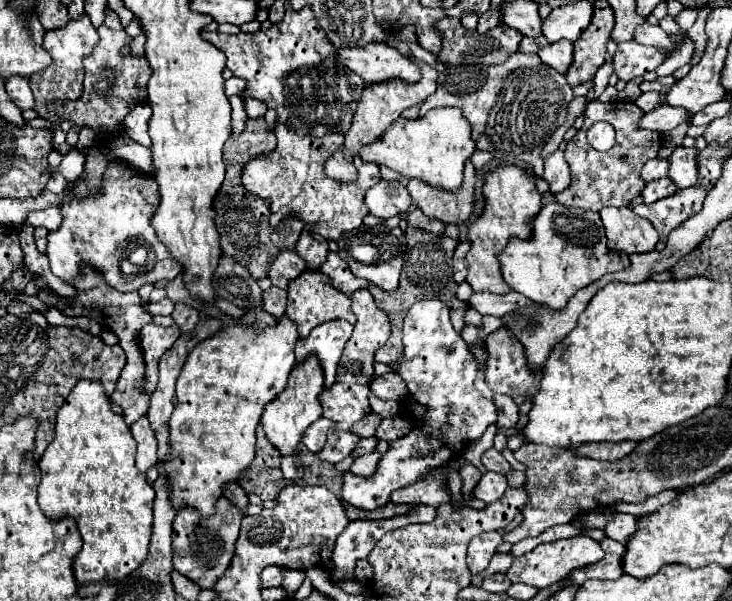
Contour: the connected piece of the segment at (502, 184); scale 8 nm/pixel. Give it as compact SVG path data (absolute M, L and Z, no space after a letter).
M505 165L505 167L497 167L491 173L485 173L483 177L485 209L473 223L469 223L467 229L467 237L471 243L471 249L467 253L467 261L469 261L467 283L473 287L473 291L487 289L497 295L511 291L511 287L501 277L499 261L495 255L507 247L511 235L517 235L521 239L527 239L531 235L529 219L535 217L541 209L541 195L537 193L535 179L537 179L535 173L521 169L517 165Z

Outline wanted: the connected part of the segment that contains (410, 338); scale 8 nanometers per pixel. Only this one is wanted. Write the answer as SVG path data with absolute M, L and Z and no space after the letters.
M439 299L417 301L403 321L403 357L391 363L409 389L409 397L425 407L423 417L411 417L411 431L389 443L389 451L381 455L371 477L343 473L343 503L363 511L373 511L391 501L395 489L409 487L423 479L429 471L448 463L452 455L459 457L471 441L477 441L485 429L497 421L497 407L485 399L473 385L477 365L469 355L465 341L449 321L449 309Z

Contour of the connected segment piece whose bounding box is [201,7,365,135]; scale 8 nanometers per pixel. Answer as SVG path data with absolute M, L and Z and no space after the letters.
M287 7L285 19L271 25L267 31L239 35L201 31L201 35L227 55L227 69L247 81L243 97L265 101L267 107L277 111L279 123L289 125L299 135L313 133L317 123L325 123L329 131L339 133L347 133L351 127L353 111L365 83L359 75L337 63L337 51L313 19L311 7L303 7L301 11Z

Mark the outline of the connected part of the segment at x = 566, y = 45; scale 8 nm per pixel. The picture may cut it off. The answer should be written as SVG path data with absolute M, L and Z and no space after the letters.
M557 41L557 43L545 45L539 51L539 57L541 57L541 61L545 65L549 65L555 71L565 75L569 65L571 65L571 61L573 61L573 43L569 43L569 41Z

